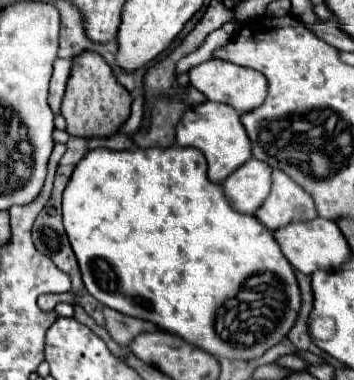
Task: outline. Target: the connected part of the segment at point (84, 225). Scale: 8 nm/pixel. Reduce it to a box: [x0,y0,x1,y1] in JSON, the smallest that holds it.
[63,146,301,360]

